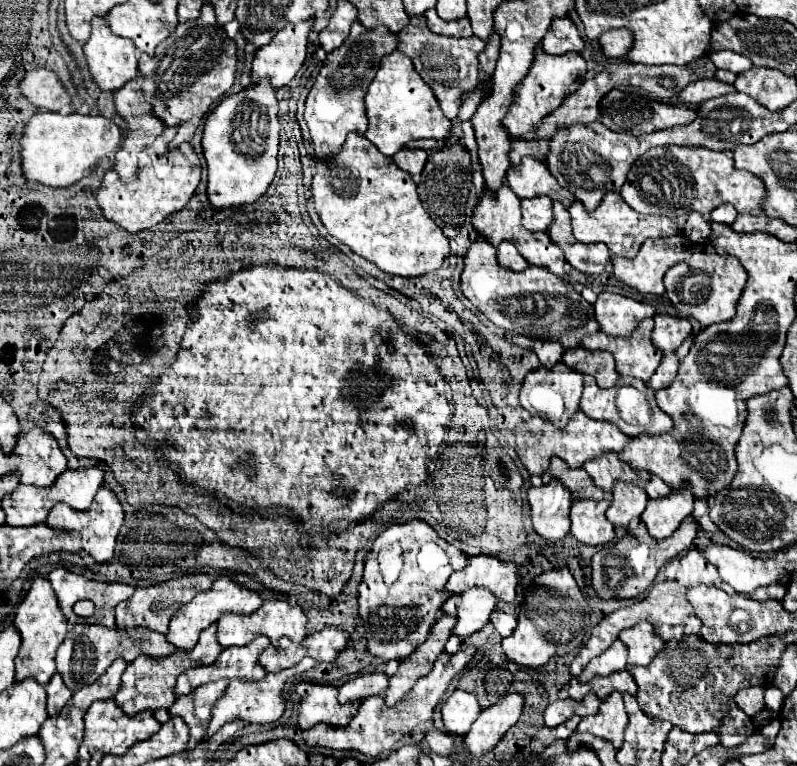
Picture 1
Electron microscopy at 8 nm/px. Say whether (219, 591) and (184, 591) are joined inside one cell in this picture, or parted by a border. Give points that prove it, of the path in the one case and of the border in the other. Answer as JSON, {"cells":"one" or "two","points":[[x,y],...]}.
{"cells":"two","points":[[166,635],[171,617],[180,609],[180,606],[191,602],[196,594],[209,590],[213,580]]}

